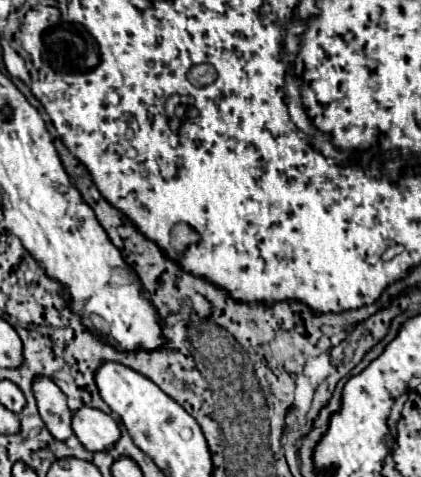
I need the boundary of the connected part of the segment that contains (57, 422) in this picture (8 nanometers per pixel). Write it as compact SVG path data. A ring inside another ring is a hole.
M36 377L34 395L50 435L56 441L68 441L72 437L72 411L68 409L66 395L48 377Z

